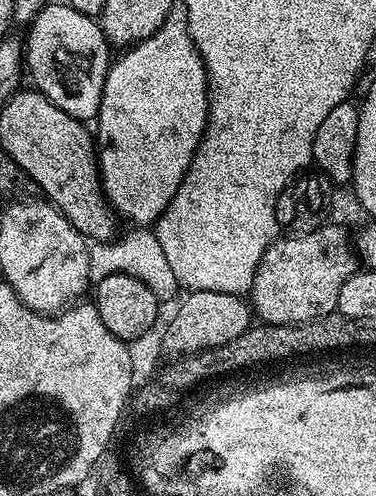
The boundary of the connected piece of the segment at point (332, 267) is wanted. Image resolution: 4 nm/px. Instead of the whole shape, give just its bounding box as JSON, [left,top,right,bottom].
[247,222,359,324]

